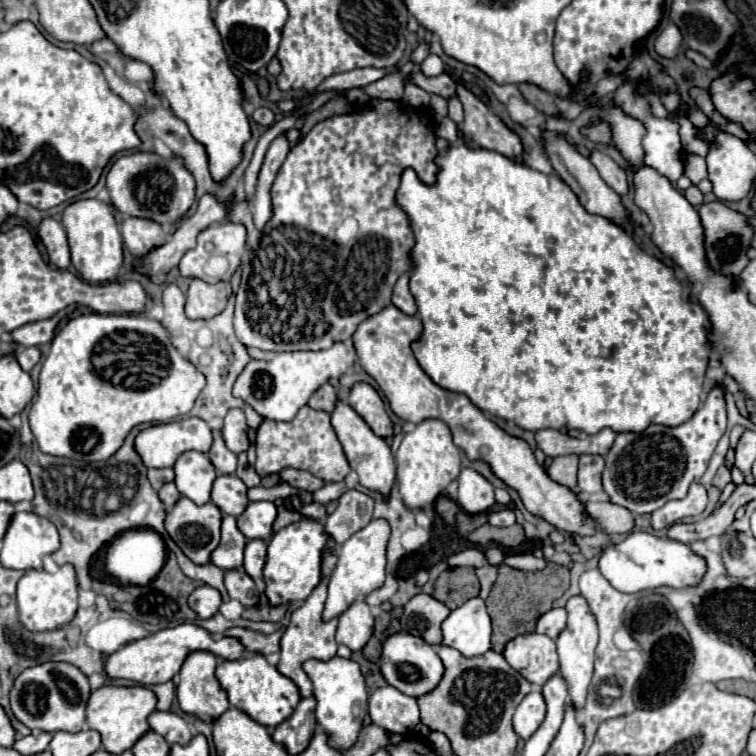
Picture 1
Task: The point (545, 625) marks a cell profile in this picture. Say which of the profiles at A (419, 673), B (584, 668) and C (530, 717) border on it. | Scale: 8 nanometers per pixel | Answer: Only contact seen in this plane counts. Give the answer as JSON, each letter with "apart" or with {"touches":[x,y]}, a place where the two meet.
{"A":"apart","B":{"touches":[565,624]},"C":"apart"}

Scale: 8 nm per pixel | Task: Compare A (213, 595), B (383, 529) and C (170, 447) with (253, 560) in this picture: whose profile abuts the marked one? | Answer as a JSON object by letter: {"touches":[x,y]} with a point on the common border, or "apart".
{"A":"apart","B":"apart","C":"apart"}

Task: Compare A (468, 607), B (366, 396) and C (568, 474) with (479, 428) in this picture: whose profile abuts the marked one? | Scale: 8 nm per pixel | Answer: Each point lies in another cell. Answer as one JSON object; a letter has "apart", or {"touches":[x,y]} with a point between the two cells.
{"A":"apart","B":{"touches":[383,398]},"C":{"touches":[559,481]}}

